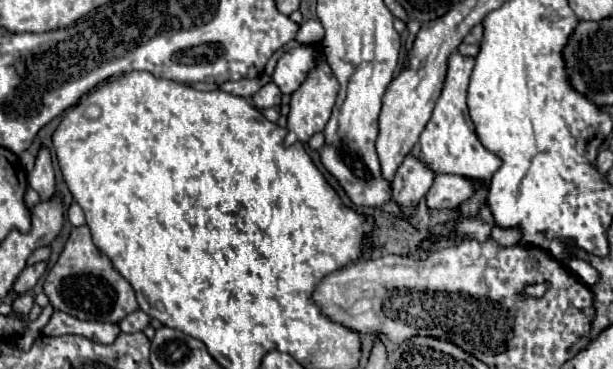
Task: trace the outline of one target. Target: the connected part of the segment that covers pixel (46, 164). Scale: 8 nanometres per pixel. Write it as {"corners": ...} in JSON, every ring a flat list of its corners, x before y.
{"corners":[[41,149,37,155,35,169,29,175,29,185,39,193,41,201,49,201,55,195,55,175,51,167,51,155,47,149]]}

